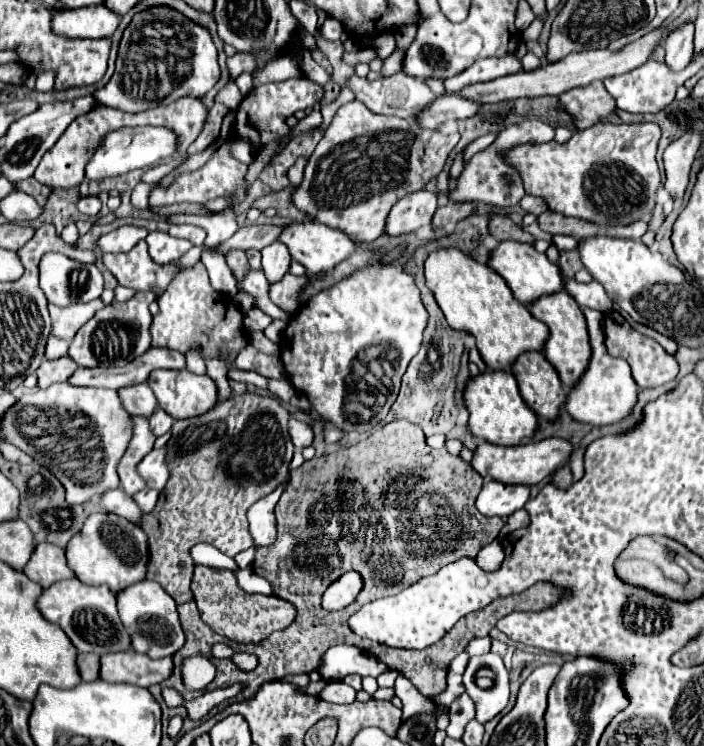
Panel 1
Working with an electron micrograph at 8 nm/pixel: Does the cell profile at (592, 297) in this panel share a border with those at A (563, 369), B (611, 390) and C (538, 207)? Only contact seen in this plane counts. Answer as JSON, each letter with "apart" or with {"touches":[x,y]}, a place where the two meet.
{"A":{"touches":[573,298]},"B":{"touches":[595,310]},"C":"apart"}

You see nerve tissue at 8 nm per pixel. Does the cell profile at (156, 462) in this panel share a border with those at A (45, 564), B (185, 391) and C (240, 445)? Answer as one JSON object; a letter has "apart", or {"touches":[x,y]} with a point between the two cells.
{"A":"apart","B":"apart","C":{"touches":[169,468]}}

